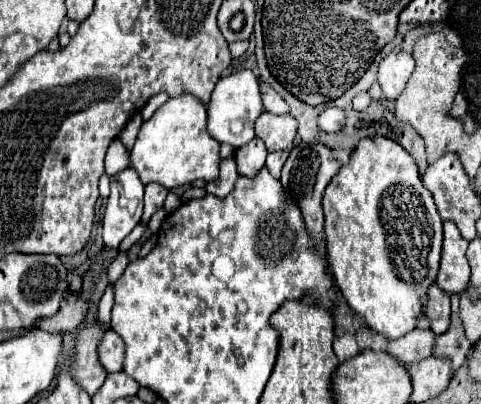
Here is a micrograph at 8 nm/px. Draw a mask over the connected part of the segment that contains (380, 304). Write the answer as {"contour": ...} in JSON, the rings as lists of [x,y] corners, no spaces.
{"contour":[[[385,137],[363,139],[357,145],[357,149],[353,151],[351,161],[345,167],[341,167],[339,173],[327,185],[327,189],[323,193],[323,215],[325,215],[325,247],[327,247],[329,269],[333,273],[333,279],[337,283],[341,295],[345,297],[345,301],[353,309],[353,313],[365,319],[369,331],[379,333],[379,335],[383,335],[387,339],[399,339],[401,335],[413,331],[417,327],[417,319],[425,313],[427,291],[435,283],[435,277],[437,277],[437,271],[439,271],[439,259],[441,259],[441,217],[439,217],[439,213],[435,209],[431,193],[425,189],[425,185],[421,181],[421,175],[417,171],[417,165],[415,165],[413,157],[399,143],[395,143],[391,139],[385,139]]]}

